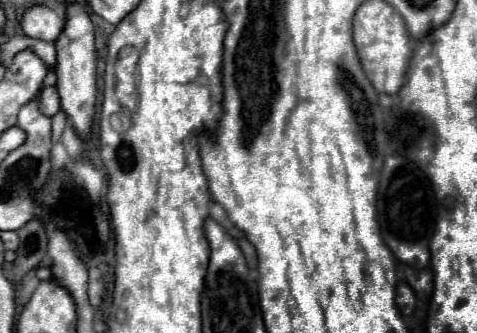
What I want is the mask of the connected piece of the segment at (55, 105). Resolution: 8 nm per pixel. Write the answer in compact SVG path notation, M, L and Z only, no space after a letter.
M46 86L40 94L40 112L44 116L54 116L60 110L60 96L54 86Z

